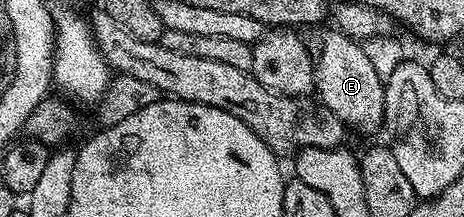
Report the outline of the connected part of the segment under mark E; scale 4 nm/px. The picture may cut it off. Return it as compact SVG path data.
M331 31L321 38L320 53L317 51L314 56L315 95L319 103L326 105L349 129L357 128L360 132L372 132L376 127L379 129L384 122L384 80L374 70L370 59L366 58L363 43L353 40L345 32Z

